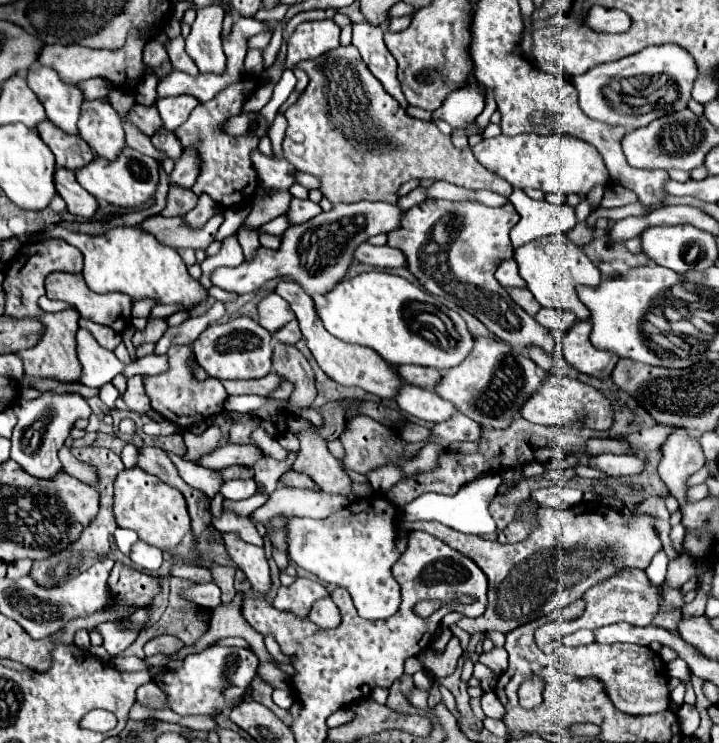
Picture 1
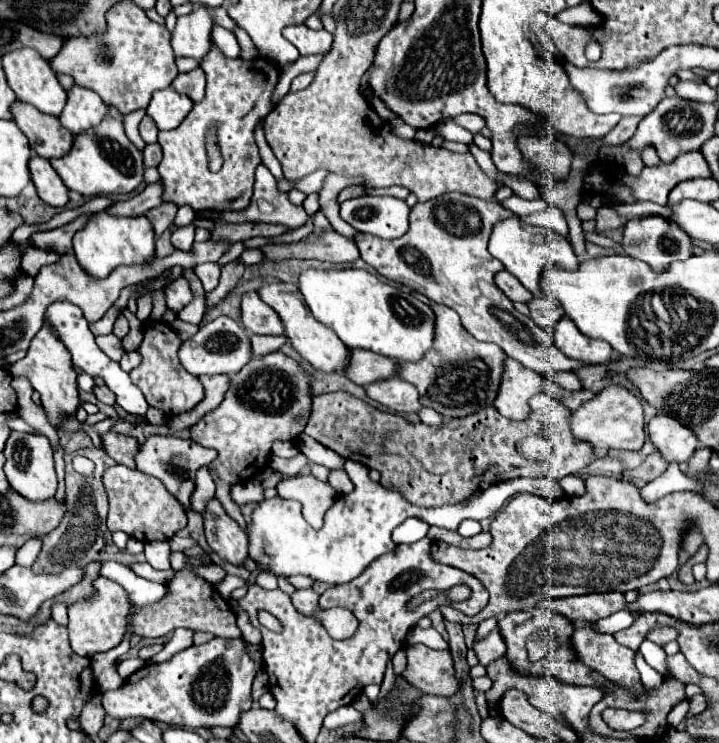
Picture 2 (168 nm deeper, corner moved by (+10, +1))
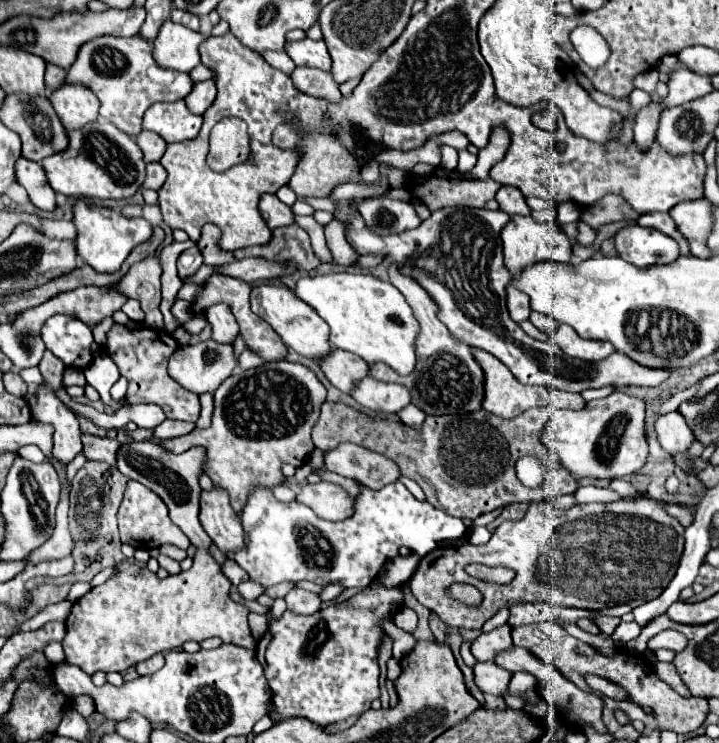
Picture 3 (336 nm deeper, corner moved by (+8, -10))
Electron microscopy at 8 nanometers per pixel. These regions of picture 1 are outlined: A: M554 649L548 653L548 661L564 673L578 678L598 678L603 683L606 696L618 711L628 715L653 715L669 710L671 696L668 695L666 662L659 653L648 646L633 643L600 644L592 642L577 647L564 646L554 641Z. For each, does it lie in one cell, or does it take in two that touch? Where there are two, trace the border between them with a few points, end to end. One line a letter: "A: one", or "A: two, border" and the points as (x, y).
A: one

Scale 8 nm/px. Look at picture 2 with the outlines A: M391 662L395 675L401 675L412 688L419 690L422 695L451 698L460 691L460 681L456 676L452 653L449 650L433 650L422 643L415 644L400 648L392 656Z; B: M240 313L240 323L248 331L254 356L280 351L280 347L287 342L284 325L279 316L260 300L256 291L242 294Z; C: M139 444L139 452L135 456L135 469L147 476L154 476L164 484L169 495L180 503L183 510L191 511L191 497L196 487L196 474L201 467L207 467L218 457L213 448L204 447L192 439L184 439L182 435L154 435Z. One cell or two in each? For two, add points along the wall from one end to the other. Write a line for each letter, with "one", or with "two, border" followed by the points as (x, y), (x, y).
A: two, border (405, 647), (403, 650), (406, 664), (401, 675)
B: two, border (248, 332), (266, 334), (284, 335)
C: one

